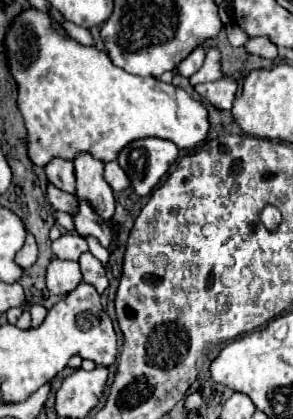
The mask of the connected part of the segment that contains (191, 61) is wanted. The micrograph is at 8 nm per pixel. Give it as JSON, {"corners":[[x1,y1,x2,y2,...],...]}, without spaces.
{"corners":[[198,46,198,48,196,48,196,50,186,58,186,60,182,60,182,62,178,64,176,72,178,72,180,76,184,76,184,78,190,78,192,74,196,74,196,72,202,68,204,56,206,56,204,48,202,48,202,46]]}

